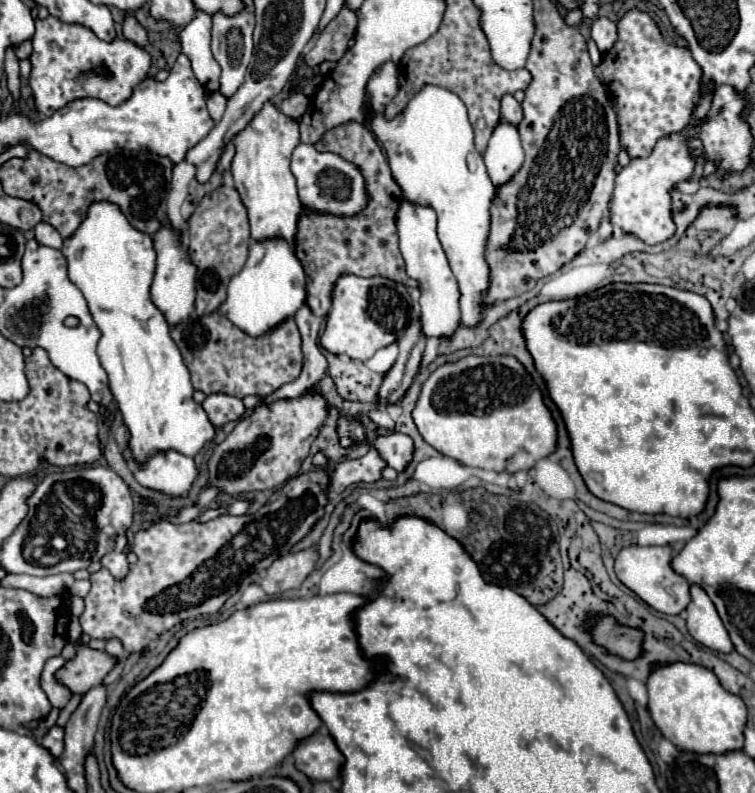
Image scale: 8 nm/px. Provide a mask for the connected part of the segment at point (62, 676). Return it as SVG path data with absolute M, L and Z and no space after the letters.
M79 646L75 658L67 660L55 674L57 682L67 686L73 694L83 694L93 686L99 686L113 668L115 660L105 652Z

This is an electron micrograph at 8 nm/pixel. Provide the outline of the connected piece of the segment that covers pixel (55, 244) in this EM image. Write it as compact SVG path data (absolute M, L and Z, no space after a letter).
M39 222L35 226L35 238L37 238L37 242L41 242L45 246L51 246L51 248L61 248L61 244L63 244L61 234L47 222Z

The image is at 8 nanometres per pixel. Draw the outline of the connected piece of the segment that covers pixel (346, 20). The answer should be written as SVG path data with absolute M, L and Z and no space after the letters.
M341 10L333 22L321 32L319 42L305 54L307 66L315 68L321 62L339 62L349 48L349 40L355 38L357 32L357 16L351 10Z

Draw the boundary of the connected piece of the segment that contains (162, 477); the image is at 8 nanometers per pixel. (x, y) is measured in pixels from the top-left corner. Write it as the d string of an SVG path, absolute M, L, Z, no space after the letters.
M127 432L121 452L123 452L123 458L135 466L133 476L141 486L161 490L169 496L187 496L197 476L193 458L175 450L165 450L165 452L155 452L145 462L141 462L133 458L129 440L131 440L131 434Z

